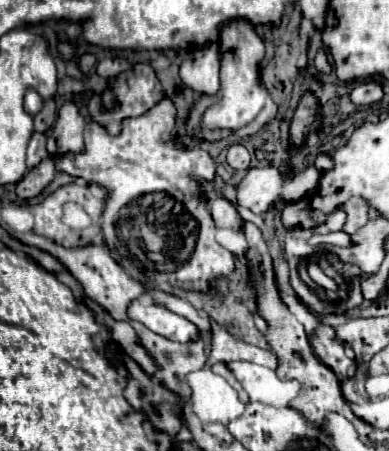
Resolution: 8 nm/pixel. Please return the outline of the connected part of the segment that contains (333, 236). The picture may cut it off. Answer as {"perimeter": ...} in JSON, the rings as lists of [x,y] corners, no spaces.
{"perimeter":[[[344,230],[330,232],[330,234],[314,234],[310,236],[310,244],[338,244],[338,246],[352,246],[352,236]]]}

